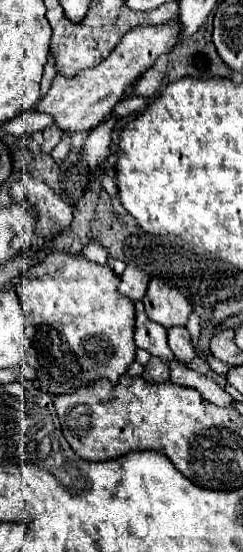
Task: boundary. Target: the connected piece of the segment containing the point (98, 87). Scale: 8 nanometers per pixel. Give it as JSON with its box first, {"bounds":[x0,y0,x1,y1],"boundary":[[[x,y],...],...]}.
{"bounds":[38,18,180,132],"boundary":[[[178,18],[170,20],[170,24],[158,24],[158,26],[140,26],[130,32],[126,32],[120,40],[120,44],[114,48],[114,52],[98,66],[90,70],[82,70],[74,78],[66,78],[58,74],[52,84],[48,94],[38,102],[38,110],[46,112],[54,118],[54,122],[62,130],[72,130],[72,132],[84,132],[90,128],[96,128],[110,112],[112,108],[124,98],[126,88],[130,88],[148,68],[154,66],[154,62],[162,56],[168,54],[180,34],[180,24]]]}

